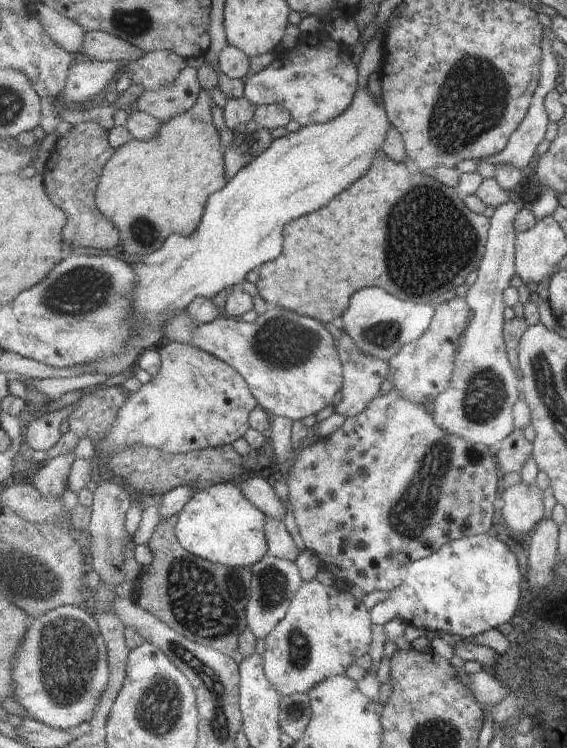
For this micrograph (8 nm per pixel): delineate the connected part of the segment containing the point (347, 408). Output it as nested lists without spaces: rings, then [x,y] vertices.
[[[339,318],[334,327],[338,354],[344,369],[344,386],[342,387],[342,400],[335,406],[335,412],[343,417],[355,417],[363,413],[375,398],[381,395],[381,386],[390,374],[390,362],[367,355],[356,346],[355,340],[342,327],[343,318]]]

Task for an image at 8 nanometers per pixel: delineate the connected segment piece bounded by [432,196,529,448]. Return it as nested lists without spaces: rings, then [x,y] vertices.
[[[516,196],[507,204],[499,206],[490,218],[489,242],[486,245],[486,254],[478,269],[478,277],[466,294],[469,307],[474,312],[469,327],[463,334],[462,346],[458,349],[454,361],[454,374],[450,386],[442,394],[439,394],[432,402],[435,423],[450,434],[455,434],[468,442],[495,448],[501,444],[514,427],[514,407],[523,397],[521,394],[520,373],[514,369],[508,355],[508,347],[504,336],[503,318],[504,292],[512,287],[511,280],[517,276],[516,270],[516,217],[523,207],[529,203]]]

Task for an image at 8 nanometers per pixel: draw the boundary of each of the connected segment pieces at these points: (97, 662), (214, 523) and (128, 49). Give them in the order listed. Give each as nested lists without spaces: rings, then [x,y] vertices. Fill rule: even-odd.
[[[62,605],[48,611],[41,618],[31,620],[29,634],[15,662],[15,693],[18,702],[29,718],[60,730],[77,730],[81,722],[90,723],[102,704],[110,682],[110,664],[106,640],[92,612],[81,610],[77,605]]]
[[[215,483],[197,490],[185,509],[177,516],[172,527],[179,543],[193,555],[225,567],[250,568],[260,562],[270,551],[265,532],[266,518],[267,516],[255,507],[235,484]]]
[[[104,31],[87,32],[81,53],[86,55],[87,59],[118,61],[125,64],[141,59],[144,55],[141,48]]]

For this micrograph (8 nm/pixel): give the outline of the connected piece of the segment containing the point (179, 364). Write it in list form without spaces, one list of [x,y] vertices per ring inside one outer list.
[[[167,340],[158,349],[162,359],[159,375],[153,377],[135,393],[131,392],[130,398],[119,410],[114,425],[110,427],[106,437],[100,440],[94,450],[94,455],[90,460],[92,462],[92,480],[97,485],[106,478],[104,469],[99,466],[97,461],[111,459],[132,447],[155,448],[170,454],[193,453],[231,445],[235,440],[243,438],[250,428],[250,417],[253,410],[257,409],[258,401],[251,393],[246,379],[233,366],[190,343]]]

